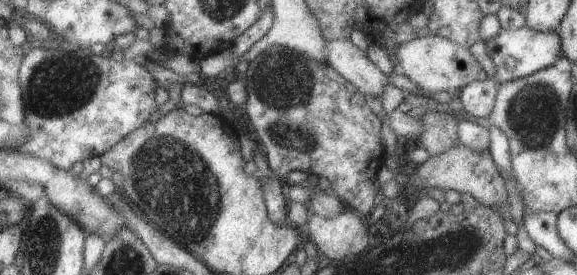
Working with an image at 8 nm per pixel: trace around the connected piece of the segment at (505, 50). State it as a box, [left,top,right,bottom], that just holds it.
[484,28,561,84]

